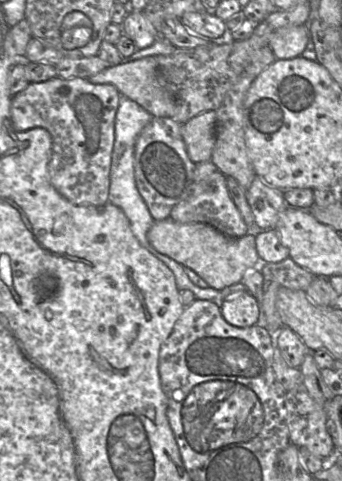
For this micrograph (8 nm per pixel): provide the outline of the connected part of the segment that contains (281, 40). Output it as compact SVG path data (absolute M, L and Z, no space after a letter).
M308 25L283 27L269 35L269 46L276 60L301 57L310 42Z

